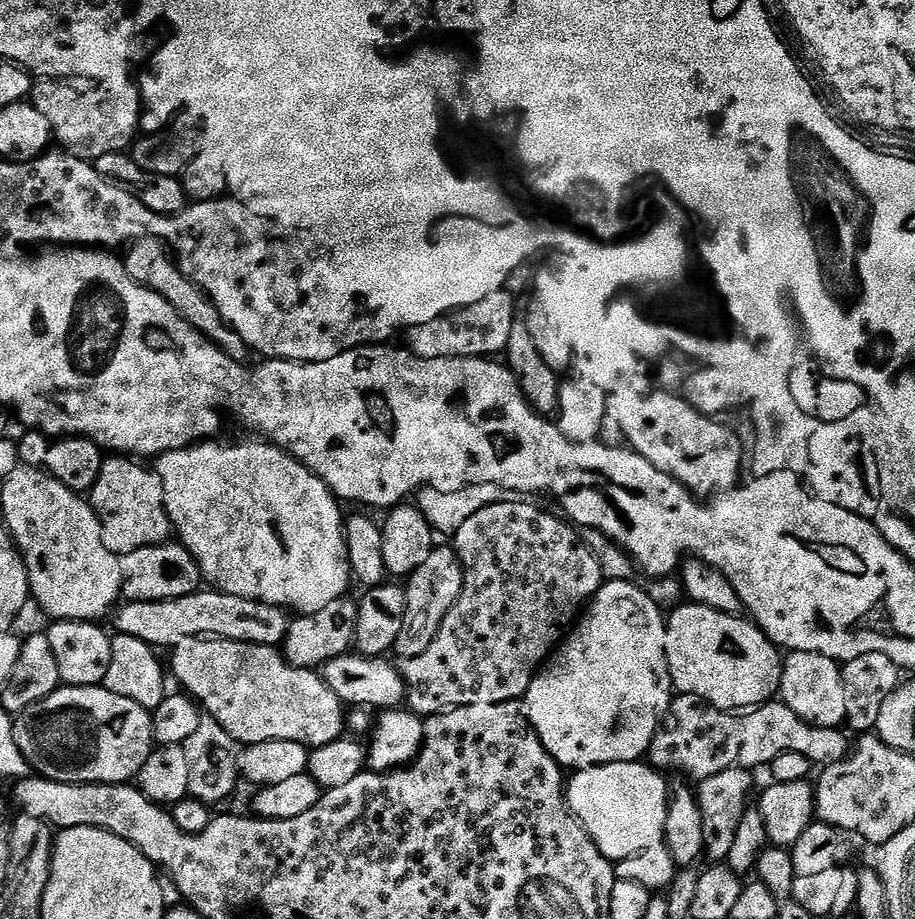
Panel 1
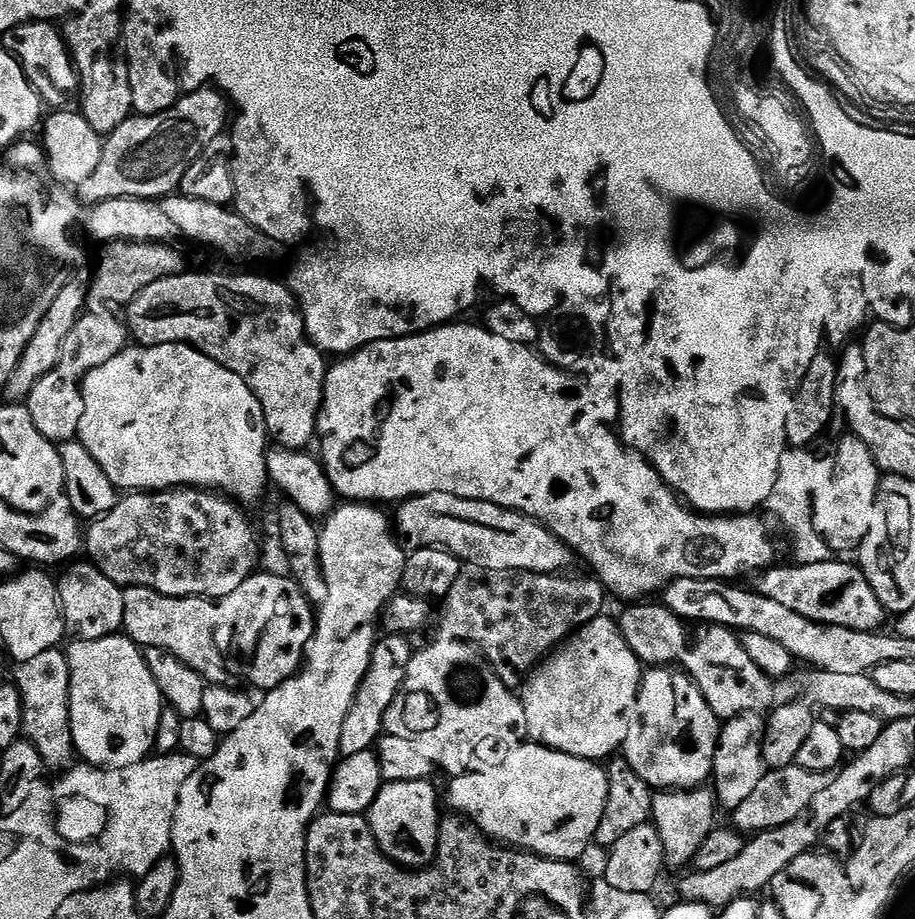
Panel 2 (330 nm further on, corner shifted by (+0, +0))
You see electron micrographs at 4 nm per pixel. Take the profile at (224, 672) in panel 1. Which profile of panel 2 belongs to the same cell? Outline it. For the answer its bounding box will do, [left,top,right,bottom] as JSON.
[123,588,232,685]

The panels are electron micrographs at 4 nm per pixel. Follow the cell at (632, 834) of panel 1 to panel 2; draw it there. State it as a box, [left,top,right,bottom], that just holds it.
[447,742,608,862]

